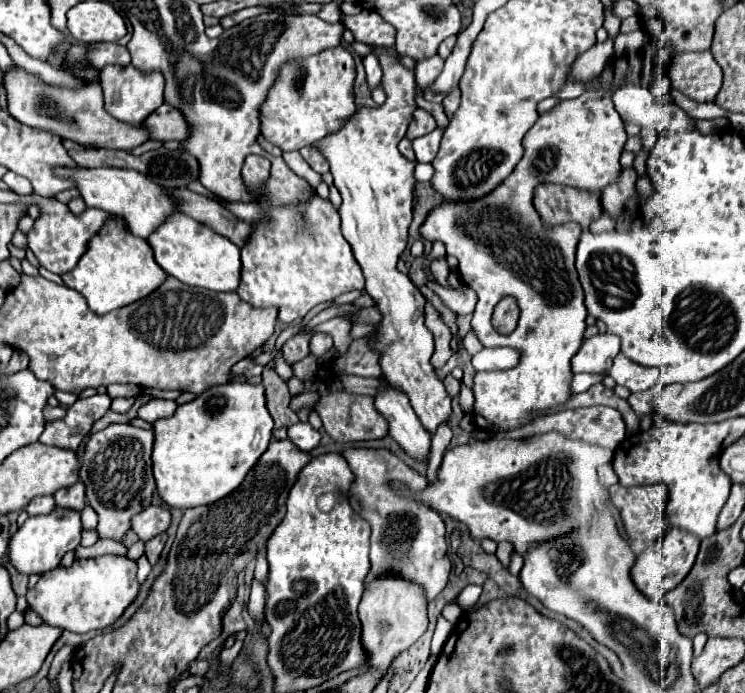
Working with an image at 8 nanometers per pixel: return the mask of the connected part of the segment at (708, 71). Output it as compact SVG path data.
M711 50L683 52L675 56L667 74L671 78L671 86L695 102L715 102L723 86L723 72L713 60Z

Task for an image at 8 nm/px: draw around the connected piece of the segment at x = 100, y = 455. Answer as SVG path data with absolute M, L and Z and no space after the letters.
M109 424L107 428L91 434L81 458L79 478L87 488L89 506L99 516L99 538L125 542L125 534L131 530L131 518L151 504L155 492L151 448L153 430L143 430L129 424Z

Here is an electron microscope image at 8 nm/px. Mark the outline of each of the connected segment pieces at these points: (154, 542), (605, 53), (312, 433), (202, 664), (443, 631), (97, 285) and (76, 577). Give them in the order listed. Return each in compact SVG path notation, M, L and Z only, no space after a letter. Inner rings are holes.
M167 534L155 536L155 538L151 538L151 540L145 542L145 556L147 556L147 560L151 562L151 566L157 564L157 560L159 560L159 556L161 556L161 552L163 552L165 542L167 542Z
M607 39L603 44L595 44L595 48L587 50L583 56L579 56L579 60L575 62L575 68L571 70L571 80L591 80L595 76L599 76L609 62L613 60L613 40Z
M299 422L287 428L287 438L303 452L311 452L319 444L319 432L309 422Z
M197 658L197 660L193 660L193 662L189 664L189 674L191 674L191 676L205 676L207 672L209 672L209 660Z
M440 615L437 619L436 628L431 642L432 654L439 654L441 652L441 649L445 645L445 642L448 640L452 630L453 625Z
M115 216L113 220L109 218L103 224L103 228L89 240L79 264L71 272L63 274L63 282L83 294L87 306L97 314L117 310L121 306L137 302L139 298L149 296L165 282L165 278L167 274L155 262L153 248L149 246L149 242L145 238L133 236L125 220L119 216Z
M107 554L107 556L97 556L97 558L85 558L85 560L75 560L69 568L55 568L47 574L41 576L35 588L27 592L27 602L29 606L43 616L45 624L67 630L67 632L91 632L91 630L103 630L115 624L125 608L137 598L139 594L139 582L135 578L137 574L137 564L129 560L127 556L117 556L117 554Z

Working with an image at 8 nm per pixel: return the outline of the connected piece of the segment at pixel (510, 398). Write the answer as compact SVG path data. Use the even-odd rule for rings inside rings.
M585 92L583 96L575 98L575 100L563 100L561 104L557 104L551 112L545 112L539 116L539 120L535 122L535 126L531 128L531 132L527 132L527 136L523 138L523 148L525 148L525 154L521 158L521 162L515 166L515 170L487 196L483 198L477 198L473 202L441 202L437 208L433 208L427 216L427 220L423 222L423 226L419 228L419 234L429 240L429 242L441 242L445 244L445 252L449 256L455 256L459 260L459 276L463 280L465 286L473 288L477 292L477 306L475 306L475 312L473 312L473 320L471 320L471 326L475 330L475 334L479 336L479 340L483 342L483 346L509 346L509 348L515 348L521 356L519 356L519 366L515 368L509 368L509 370L495 370L495 372L477 372L475 374L475 382L473 382L473 396L475 396L475 404L473 404L473 420L475 420L475 426L501 426L503 430L511 430L511 428L517 428L517 426L523 426L527 422L531 422L535 418L535 412L539 410L545 410L545 408L553 408L553 406L559 406L563 404L567 398L569 398L569 384L571 384L571 356L575 356L575 352L579 350L581 342L583 342L583 332L585 332L585 316L587 316L587 310L585 310L585 304L583 304L583 288L579 284L579 276L577 276L577 270L575 270L575 248L577 248L577 242L579 242L579 236L581 236L581 226L579 224L559 224L559 226L551 226L547 228L541 220L541 216L537 214L535 206L533 206L533 192L537 185L543 182L555 182L555 184L565 184L565 186L575 186L575 188L583 188L591 192L603 190L605 186L609 186L611 182L617 180L619 176L619 170L621 170L621 164L619 164L619 156L623 152L623 148L628 139L628 135L625 132L625 127L620 115L614 109L614 105L609 102L609 98L605 96L605 92ZM505 296L513 296L517 300L517 306L521 310L519 314L519 322L517 322L517 328L503 336L503 334L497 334L497 330L491 326L491 314L493 314L493 308L495 304L505 298Z

